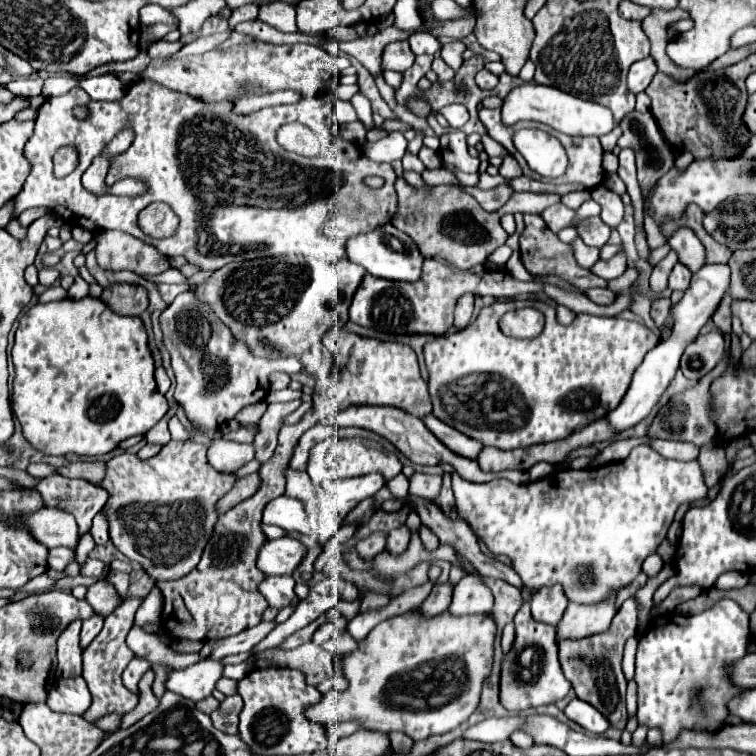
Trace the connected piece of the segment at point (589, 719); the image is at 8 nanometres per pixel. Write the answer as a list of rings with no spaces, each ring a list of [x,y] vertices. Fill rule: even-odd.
[[[574,698],[574,700],[566,706],[564,714],[566,714],[570,720],[574,720],[576,724],[580,724],[584,730],[594,732],[594,734],[604,734],[604,732],[610,728],[608,718],[606,718],[598,708],[594,708],[592,704],[588,704],[588,702],[584,702],[584,700],[578,700],[578,698]]]

